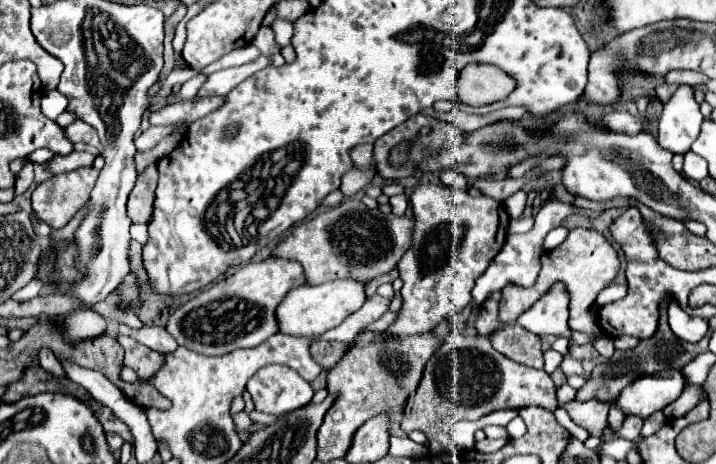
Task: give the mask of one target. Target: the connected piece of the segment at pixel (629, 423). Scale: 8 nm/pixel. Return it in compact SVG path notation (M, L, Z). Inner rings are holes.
M629 417L625 419L623 427L619 431L613 431L611 427L605 431L605 437L609 437L609 433L617 435L617 437L625 437L629 441L639 441L639 435L641 435L641 425L643 425L643 419L637 419L637 417Z

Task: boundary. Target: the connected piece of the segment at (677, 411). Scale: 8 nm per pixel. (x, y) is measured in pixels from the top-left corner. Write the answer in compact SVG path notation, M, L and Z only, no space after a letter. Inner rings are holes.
M697 385L685 387L685 389L681 391L681 395L679 395L673 403L669 403L669 405L663 409L663 413L665 413L667 419L671 419L671 417L679 417L679 415L687 413L689 409L693 409L693 405L697 405L697 399L699 399Z

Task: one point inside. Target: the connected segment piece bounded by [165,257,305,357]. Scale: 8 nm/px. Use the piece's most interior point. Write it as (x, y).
(239, 311)

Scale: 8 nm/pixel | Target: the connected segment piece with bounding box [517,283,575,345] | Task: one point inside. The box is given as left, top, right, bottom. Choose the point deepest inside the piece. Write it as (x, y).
(548, 316)

